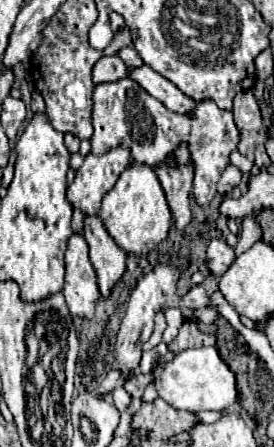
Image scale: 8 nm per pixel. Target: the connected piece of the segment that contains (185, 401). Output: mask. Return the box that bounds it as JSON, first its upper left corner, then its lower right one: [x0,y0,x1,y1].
[156,346,238,410]

